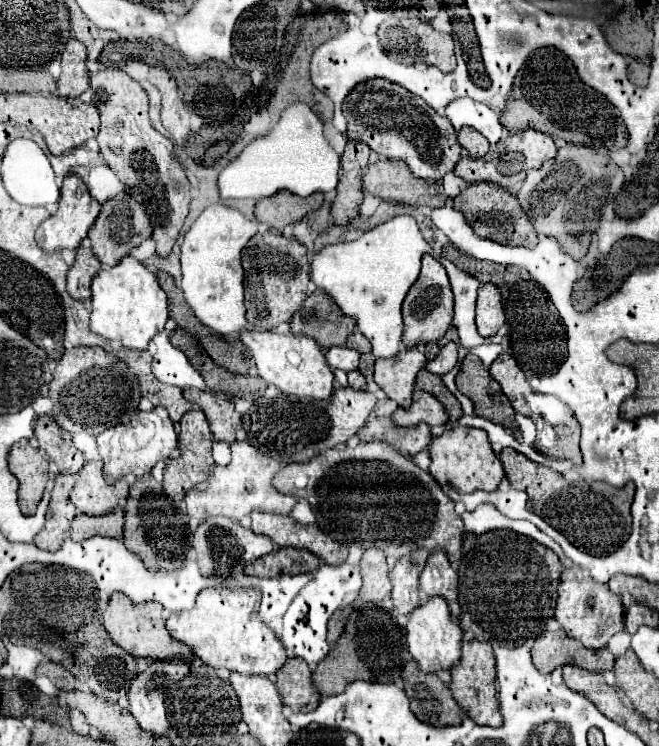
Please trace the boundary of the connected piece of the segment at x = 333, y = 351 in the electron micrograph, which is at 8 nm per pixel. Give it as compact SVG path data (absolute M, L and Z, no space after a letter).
M330 347L326 351L328 365L332 369L342 369L346 373L358 369L358 359L360 359L360 353L354 349L348 349L348 347Z

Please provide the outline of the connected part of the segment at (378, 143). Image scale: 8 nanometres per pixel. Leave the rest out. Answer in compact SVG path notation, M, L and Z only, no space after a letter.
M372 79L358 85L344 101L344 115L348 119L348 139L366 143L380 157L404 161L412 175L424 181L440 181L460 159L462 149L456 141L452 123L400 85L384 79Z

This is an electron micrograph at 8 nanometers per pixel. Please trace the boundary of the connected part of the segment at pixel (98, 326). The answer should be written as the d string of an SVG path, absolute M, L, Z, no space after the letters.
M124 257L116 267L108 271L100 271L92 281L92 331L102 335L104 339L120 339L124 347L128 349L146 349L150 339L164 329L164 323L168 321L168 297L164 289L160 287L156 275L148 271L140 261L132 257Z

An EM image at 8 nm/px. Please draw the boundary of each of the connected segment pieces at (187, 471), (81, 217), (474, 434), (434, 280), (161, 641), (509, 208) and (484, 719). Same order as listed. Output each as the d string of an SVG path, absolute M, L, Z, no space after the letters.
M192 409L182 417L178 437L180 437L178 439L180 455L178 455L178 459L172 459L164 467L164 491L174 501L184 499L188 489L204 483L208 479L208 473L210 473L212 465L214 465L212 453L210 453L210 449L212 449L212 433L210 433L210 425L206 421L206 415L200 409Z
M68 175L62 183L58 211L40 225L40 241L38 241L40 247L46 253L54 253L54 251L62 251L62 249L76 249L80 245L80 241L86 237L88 229L94 225L98 213L100 213L100 203L90 197L84 181L76 175Z
M454 427L446 429L442 435L434 437L430 443L430 473L440 485L452 485L460 493L472 491L494 491L504 477L504 469L500 459L494 455L488 435L482 429L470 427Z
M430 255L422 257L422 271L418 281L410 287L404 303L402 303L402 317L404 317L404 335L402 341L406 347L418 347L420 343L432 343L444 337L452 323L452 307L454 295L448 283L446 269Z
M114 593L106 611L104 611L104 629L108 631L110 639L122 647L124 651L128 651L134 657L148 657L154 661L184 661L184 663L192 663L194 655L190 651L190 647L186 647L184 643L178 643L174 637L170 637L170 633L164 627L164 617L160 609L154 609L160 605L154 603L134 603L130 601L126 595L122 593Z
M474 183L468 189L464 189L454 199L454 209L466 215L472 229L490 241L496 241L500 245L520 245L520 247L532 247L538 243L536 231L530 223L530 219L524 215L524 209L518 207L518 201L508 191L496 187L494 183Z
M472 639L470 643L462 645L462 659L460 659L458 667L452 667L450 691L452 691L454 699L458 701L458 705L478 725L490 725L490 727L502 725L502 713L498 707L498 697L496 697L496 665L494 665L494 655L492 655L490 643Z

